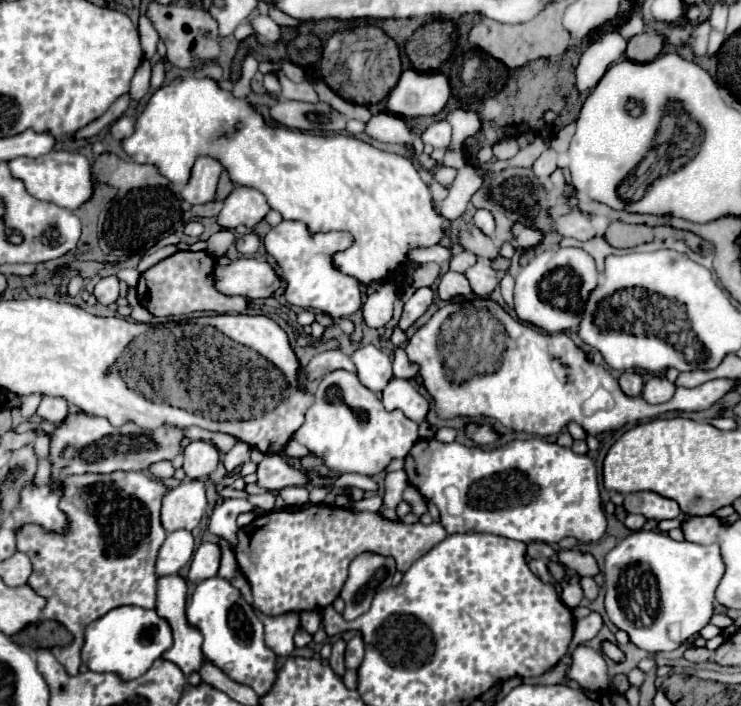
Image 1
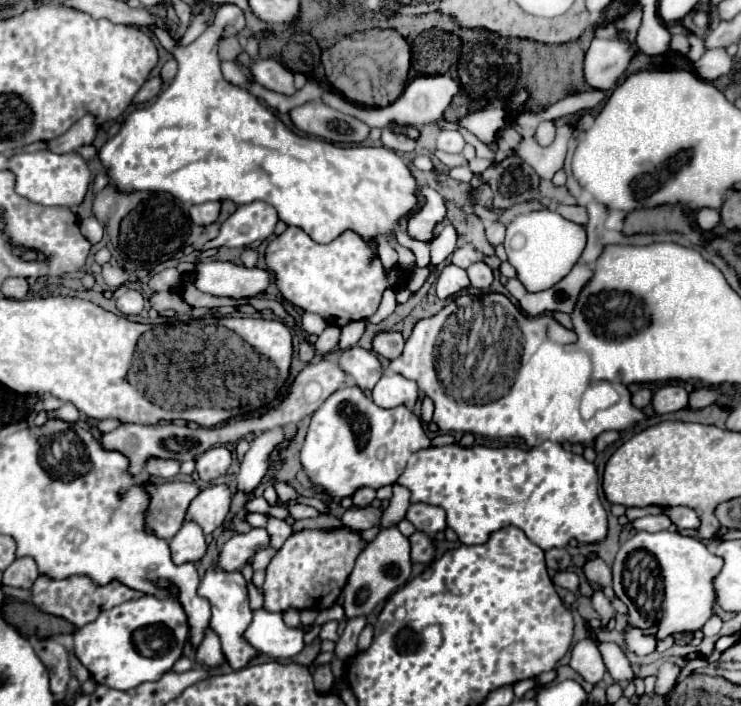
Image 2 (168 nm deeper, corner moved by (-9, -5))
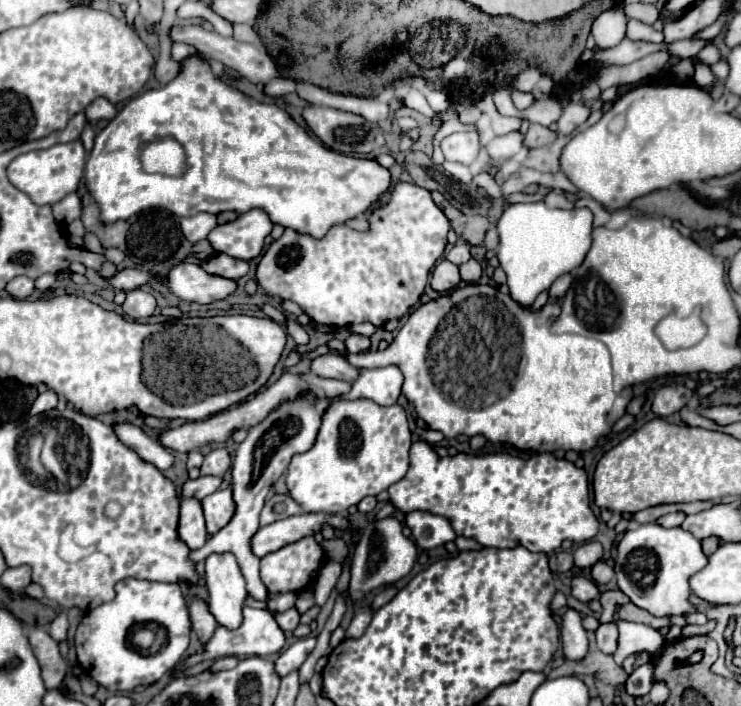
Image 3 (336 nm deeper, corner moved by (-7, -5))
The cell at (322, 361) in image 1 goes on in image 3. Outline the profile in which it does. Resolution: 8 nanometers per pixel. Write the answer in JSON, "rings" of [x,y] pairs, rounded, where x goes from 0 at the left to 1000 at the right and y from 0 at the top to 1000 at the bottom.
{"rings":[[[382,528],[377,540],[371,540],[366,548],[350,554],[347,559],[336,562],[333,568],[323,571],[323,574],[314,574],[282,593],[274,593],[274,596],[263,596],[263,599],[250,599],[239,608],[231,608],[225,613],[220,613],[215,622],[223,633],[228,636],[236,636],[236,639],[244,639],[244,642],[255,642],[255,639],[263,639],[263,636],[271,636],[274,630],[279,627],[287,627],[287,625],[306,625],[312,619],[312,613],[317,608],[336,608],[341,605],[344,599],[350,599],[350,593],[358,593],[360,591],[360,582],[366,582],[366,576],[371,576],[371,571],[377,571],[377,565],[393,565],[393,559],[404,559],[404,554],[409,554],[409,548],[414,548],[412,542],[406,542],[406,537],[395,528]]]}

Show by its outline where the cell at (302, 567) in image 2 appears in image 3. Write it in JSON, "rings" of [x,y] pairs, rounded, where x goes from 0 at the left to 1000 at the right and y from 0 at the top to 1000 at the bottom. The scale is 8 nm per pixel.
{"rings":[[[422,761],[385,772],[352,792],[352,820],[363,840],[406,837],[420,823],[420,809],[436,797],[436,778]]]}

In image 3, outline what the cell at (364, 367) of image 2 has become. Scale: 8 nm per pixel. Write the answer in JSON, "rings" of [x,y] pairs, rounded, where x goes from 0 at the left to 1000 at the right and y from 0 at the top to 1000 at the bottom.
{"rings":[[[441,500],[441,503],[425,506],[420,511],[420,525],[439,537],[460,537],[460,540],[471,540],[471,542],[474,542],[474,537],[479,537],[479,531],[484,531],[484,523],[474,520],[455,500]]]}

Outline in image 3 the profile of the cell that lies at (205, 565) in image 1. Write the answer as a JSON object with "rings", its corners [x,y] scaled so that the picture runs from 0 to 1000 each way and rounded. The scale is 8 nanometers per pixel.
{"rings":[[[406,727],[395,729],[387,735],[379,735],[374,741],[352,746],[341,763],[339,763],[339,778],[347,789],[355,789],[366,780],[374,780],[390,769],[398,769],[409,761],[425,758],[436,752],[439,744],[447,744],[449,749],[468,752],[471,749],[471,735],[463,727],[441,729],[441,727]]]}

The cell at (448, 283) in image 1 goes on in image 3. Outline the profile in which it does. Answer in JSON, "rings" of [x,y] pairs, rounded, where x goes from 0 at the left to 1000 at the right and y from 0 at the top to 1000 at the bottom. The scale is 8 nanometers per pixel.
{"rings":[[[595,367],[587,381],[584,381],[584,390],[582,390],[582,407],[592,415],[601,415],[611,407],[617,407],[622,401],[622,392],[619,392],[619,381],[617,375],[611,375],[609,370],[603,367]]]}

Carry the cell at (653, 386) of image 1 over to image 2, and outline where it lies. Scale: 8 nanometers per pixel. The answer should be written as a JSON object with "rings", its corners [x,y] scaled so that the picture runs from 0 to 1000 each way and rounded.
{"rings":[[[897,545],[881,559],[881,579],[887,585],[908,585],[927,576],[927,554],[919,545]]]}

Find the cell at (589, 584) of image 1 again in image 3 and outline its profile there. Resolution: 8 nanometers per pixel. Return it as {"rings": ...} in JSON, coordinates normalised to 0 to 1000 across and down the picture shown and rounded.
{"rings":[[[808,885],[806,891],[806,916],[819,928],[830,928],[833,922],[833,888],[830,885]]]}

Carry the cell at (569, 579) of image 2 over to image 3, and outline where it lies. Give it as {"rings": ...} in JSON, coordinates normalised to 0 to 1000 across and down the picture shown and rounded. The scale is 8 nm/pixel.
{"rings":[[[776,817],[773,820],[773,846],[779,846],[781,851],[795,854],[795,851],[806,848],[808,843],[811,843],[811,837],[800,823],[795,823],[789,817]]]}

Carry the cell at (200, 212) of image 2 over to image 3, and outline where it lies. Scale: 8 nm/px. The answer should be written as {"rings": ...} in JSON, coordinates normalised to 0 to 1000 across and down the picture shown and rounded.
{"rings":[[[269,302],[269,305],[260,305],[260,307],[244,310],[244,327],[247,327],[250,339],[258,341],[258,344],[266,344],[266,341],[277,339],[290,319],[293,319],[290,305]]]}

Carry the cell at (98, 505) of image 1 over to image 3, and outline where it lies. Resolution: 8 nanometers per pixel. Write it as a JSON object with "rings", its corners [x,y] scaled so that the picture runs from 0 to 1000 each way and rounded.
{"rings":[[[269,676],[263,681],[252,681],[247,687],[247,704],[266,704],[266,707],[277,707],[279,701],[290,698],[301,684],[301,676]]]}

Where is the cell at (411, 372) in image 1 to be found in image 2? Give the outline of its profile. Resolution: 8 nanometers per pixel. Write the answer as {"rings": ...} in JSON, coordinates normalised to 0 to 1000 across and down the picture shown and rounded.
{"rings":[[[529,469],[509,475],[503,480],[503,496],[525,510],[534,508],[544,497],[541,483]]]}

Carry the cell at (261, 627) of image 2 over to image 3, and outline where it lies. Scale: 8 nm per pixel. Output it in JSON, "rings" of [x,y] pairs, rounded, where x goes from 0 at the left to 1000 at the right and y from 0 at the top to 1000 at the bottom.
{"rings":[[[328,860],[328,882],[320,888],[320,891],[306,891],[301,885],[296,885],[287,897],[287,902],[277,911],[277,916],[260,928],[255,928],[247,939],[244,939],[244,948],[255,948],[271,936],[290,936],[296,931],[304,931],[304,928],[320,928],[320,931],[336,931],[336,928],[350,928],[350,931],[358,931],[358,928],[368,928],[368,925],[377,925],[385,914],[385,899],[379,894],[379,888],[374,885],[374,880],[368,877],[366,865],[360,863],[341,863],[341,860]]]}

